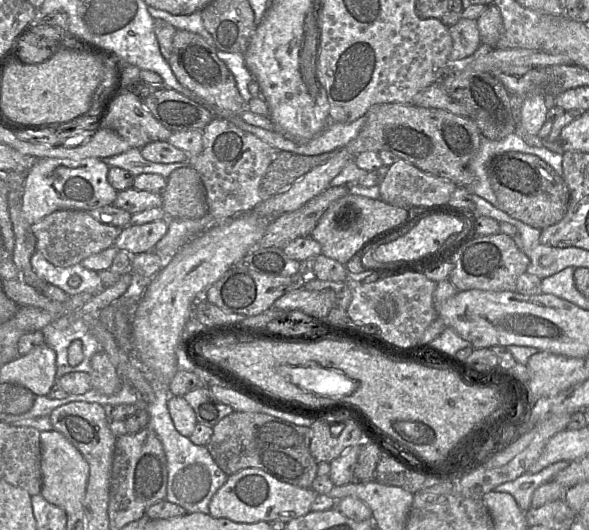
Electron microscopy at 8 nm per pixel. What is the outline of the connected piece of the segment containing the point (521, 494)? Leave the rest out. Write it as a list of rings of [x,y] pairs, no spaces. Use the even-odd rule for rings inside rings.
[[[562,460],[553,463],[537,473],[524,473],[513,481],[508,481],[495,487],[495,491],[511,494],[522,511],[531,508],[534,491],[541,485],[554,480],[556,474],[565,469],[570,461]]]

